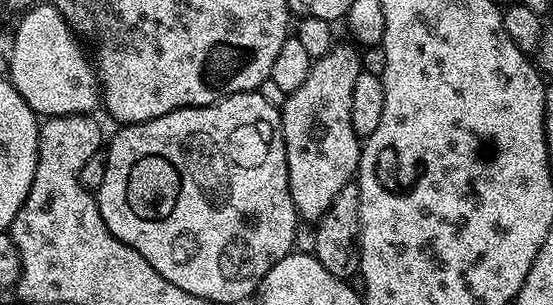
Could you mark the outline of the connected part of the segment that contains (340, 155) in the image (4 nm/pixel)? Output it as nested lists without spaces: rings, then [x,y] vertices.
[[[337,42],[322,58],[313,62],[310,73],[306,73],[306,81],[290,92],[280,112],[290,197],[301,220],[321,219],[326,209],[330,209],[334,197],[338,197],[347,183],[353,182],[360,169],[362,139],[354,133],[350,121],[350,101],[362,70],[361,52],[348,43]]]

